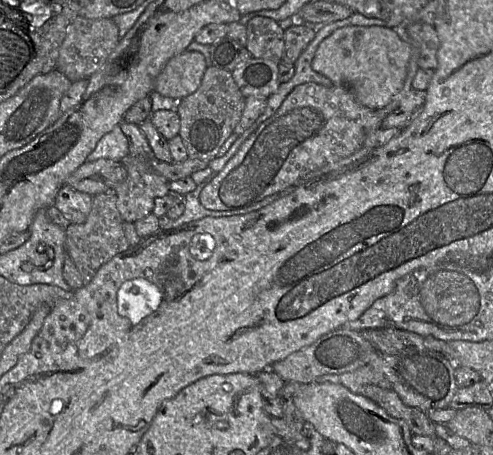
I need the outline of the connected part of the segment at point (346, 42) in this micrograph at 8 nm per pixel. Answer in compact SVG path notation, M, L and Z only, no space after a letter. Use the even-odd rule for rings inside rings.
M345 26L337 29L319 45L312 68L335 85L349 87L357 101L371 109L381 109L401 91L409 72L411 46L392 28Z

